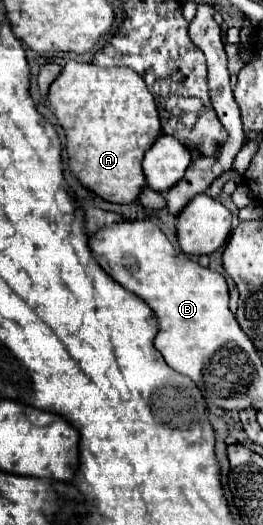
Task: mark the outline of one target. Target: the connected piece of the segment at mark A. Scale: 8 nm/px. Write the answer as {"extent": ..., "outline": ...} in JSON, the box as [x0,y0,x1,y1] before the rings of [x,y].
{"extent":[47,60,161,204],"outline":[[[69,60],[59,78],[51,84],[47,104],[57,116],[67,138],[67,156],[69,170],[75,180],[97,194],[99,198],[115,204],[131,204],[137,200],[141,188],[145,186],[145,174],[141,168],[143,154],[161,134],[161,120],[153,100],[153,94],[147,90],[143,78],[131,68],[99,68],[89,62]]]}

